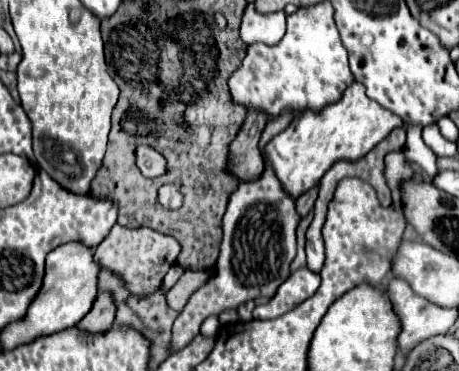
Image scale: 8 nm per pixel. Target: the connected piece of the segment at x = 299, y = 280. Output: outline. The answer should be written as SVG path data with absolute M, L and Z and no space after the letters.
M302 267L290 273L290 277L278 287L276 295L268 303L254 307L254 319L276 319L294 309L298 303L312 297L318 287L320 275L310 271L308 267Z

